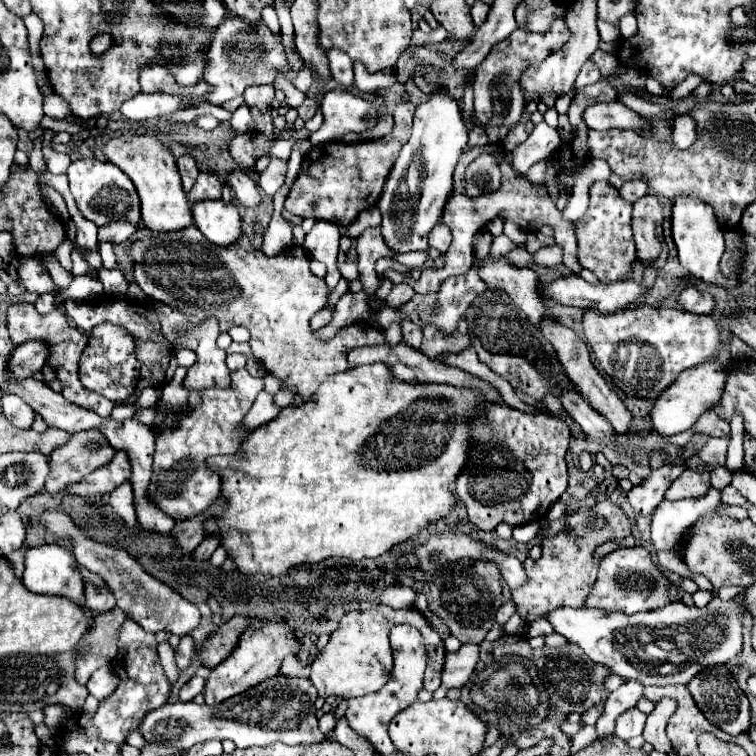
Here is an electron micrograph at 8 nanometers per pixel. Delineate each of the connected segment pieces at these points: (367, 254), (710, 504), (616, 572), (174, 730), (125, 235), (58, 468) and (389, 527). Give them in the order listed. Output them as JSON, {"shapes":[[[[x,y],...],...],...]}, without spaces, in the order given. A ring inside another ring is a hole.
{"shapes":[[[[365,229],[357,239],[357,265],[359,265],[359,279],[363,283],[363,291],[375,293],[379,287],[377,273],[375,273],[375,261],[379,257],[391,257],[393,251],[385,245],[381,237],[381,229]]],[[[711,487],[703,497],[663,501],[653,513],[651,522],[651,545],[655,551],[673,549],[681,541],[686,528],[692,526],[699,517],[715,511],[721,505],[719,489]]],[[[625,547],[609,553],[599,567],[599,577],[593,585],[591,595],[585,601],[585,607],[597,607],[605,611],[623,611],[633,615],[637,611],[661,609],[671,601],[679,601],[677,585],[671,583],[661,569],[651,561],[651,555],[645,547]]],[[[273,677],[245,693],[239,693],[219,705],[197,705],[189,703],[165,703],[159,711],[147,713],[143,717],[143,725],[139,725],[139,733],[147,743],[159,745],[175,745],[179,749],[189,749],[195,743],[203,743],[209,739],[231,739],[237,747],[245,749],[251,745],[269,745],[275,741],[297,745],[297,743],[321,743],[325,735],[319,731],[315,717],[315,699],[317,689],[309,679],[293,679],[293,677]]],[[[111,221],[109,225],[99,227],[99,241],[109,241],[109,243],[123,243],[131,239],[137,233],[137,225],[131,225],[131,221]]],[[[99,431],[73,433],[71,441],[55,449],[49,457],[51,473],[45,481],[45,491],[57,493],[63,491],[67,485],[79,483],[95,469],[107,465],[113,455],[115,449]],[[89,443],[97,443],[97,449],[91,449]]],[[[371,363],[371,365],[361,365],[353,367],[349,371],[337,373],[329,377],[325,383],[319,385],[317,393],[313,395],[315,399],[295,405],[295,407],[285,407],[277,419],[271,423],[255,429],[249,433],[249,437],[243,441],[239,453],[235,455],[217,455],[209,457],[207,465],[213,467],[221,479],[221,495],[227,497],[229,509],[223,513],[219,521],[209,519],[205,523],[207,535],[221,533],[223,547],[227,553],[235,559],[235,565],[241,573],[263,573],[263,575],[283,575],[287,569],[295,565],[313,565],[319,563],[327,557],[347,557],[347,559],[377,559],[383,553],[387,553],[393,545],[403,543],[407,539],[413,539],[417,533],[427,529],[431,523],[443,519],[457,503],[455,497],[455,481],[459,473],[463,471],[469,451],[471,451],[471,435],[469,435],[469,425],[471,417],[477,409],[477,405],[489,405],[491,401],[477,389],[469,387],[453,387],[453,385],[431,385],[431,383],[403,383],[397,381],[391,369],[385,363]]]]}

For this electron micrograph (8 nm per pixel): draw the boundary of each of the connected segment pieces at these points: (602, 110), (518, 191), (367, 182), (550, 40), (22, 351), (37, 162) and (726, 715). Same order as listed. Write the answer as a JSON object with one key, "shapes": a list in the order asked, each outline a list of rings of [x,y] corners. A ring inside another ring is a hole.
{"shapes":[[[[611,101],[611,103],[591,103],[583,111],[583,121],[589,129],[597,131],[607,131],[607,129],[633,129],[633,131],[643,131],[651,129],[651,125],[633,113],[629,107]]],[[[467,151],[467,153],[463,153],[463,155],[461,155],[461,159],[459,159],[459,165],[457,165],[457,169],[455,169],[455,189],[453,189],[453,195],[449,197],[449,201],[447,201],[447,207],[445,207],[445,225],[447,225],[447,227],[451,229],[451,233],[453,233],[453,243],[451,243],[451,247],[449,247],[449,251],[445,253],[445,267],[443,267],[443,269],[439,269],[439,271],[435,271],[435,269],[423,269],[423,271],[421,271],[421,277],[419,277],[419,279],[413,279],[413,281],[409,281],[409,285],[411,285],[413,289],[415,289],[415,293],[437,293],[437,289],[439,289],[439,285],[441,285],[441,281],[445,281],[447,277],[453,277],[453,275],[463,275],[463,273],[467,273],[467,271],[471,269],[471,265],[473,265],[473,261],[475,261],[475,255],[473,255],[473,245],[471,245],[471,241],[473,241],[473,235],[475,235],[477,231],[481,231],[481,229],[483,229],[483,227],[485,227],[485,225],[487,225],[487,223],[489,223],[491,219],[495,219],[495,217],[503,217],[503,219],[511,219],[511,221],[513,221],[513,223],[517,223],[517,225],[519,225],[519,227],[521,227],[521,229],[523,229],[525,233],[533,233],[533,229],[539,229],[541,225],[549,225],[549,227],[553,227],[553,229],[555,229],[555,241],[557,241],[557,245],[561,245],[561,247],[565,249],[565,257],[563,257],[563,259],[565,259],[565,267],[569,267],[569,269],[571,269],[573,273],[579,273],[579,269],[581,269],[581,265],[579,265],[579,261],[577,261],[577,241],[575,241],[575,231],[573,231],[573,225],[571,225],[571,223],[567,223],[567,221],[563,221],[563,217],[561,217],[561,211],[559,211],[559,209],[555,207],[555,203],[553,203],[553,201],[549,199],[549,193],[547,193],[547,187],[545,187],[545,185],[535,185],[535,183],[531,183],[531,181],[527,181],[527,179],[521,179],[521,177],[517,177],[517,175],[513,173],[513,169],[511,169],[511,165],[509,165],[509,163],[507,163],[505,159],[501,159],[501,163],[499,163],[499,158],[498,158],[499,169],[501,169],[501,187],[499,187],[497,191],[493,191],[493,193],[489,193],[489,195],[479,195],[479,197],[467,197],[467,195],[463,195],[463,191],[461,191],[461,189],[463,189],[463,173],[465,173],[465,169],[467,169],[467,165],[469,165],[469,163],[471,163],[471,151]]],[[[401,101],[393,111],[395,129],[371,141],[359,143],[325,143],[313,147],[301,163],[301,171],[287,195],[285,209],[299,217],[315,217],[323,221],[331,221],[337,225],[349,225],[361,211],[375,207],[383,189],[383,183],[401,151],[401,147],[409,141],[411,121],[413,121],[415,105],[411,101]]],[[[565,5],[565,11],[553,19],[551,27],[545,33],[531,33],[525,29],[513,31],[505,41],[499,41],[495,49],[483,59],[483,63],[475,69],[475,117],[479,119],[481,125],[505,125],[505,127],[515,127],[523,115],[525,109],[525,95],[521,89],[521,75],[525,73],[527,67],[539,65],[545,61],[551,53],[557,53],[567,41],[569,41],[569,29],[565,23],[567,11],[571,11],[573,5]]],[[[27,341],[15,347],[9,359],[9,373],[13,379],[27,379],[47,363],[47,345],[43,341]]],[[[39,139],[33,141],[33,151],[29,153],[29,165],[35,171],[41,171],[45,167],[45,159],[43,159],[43,153],[41,153],[41,141]]],[[[713,665],[711,669],[703,669],[703,673],[699,673],[699,677],[691,679],[687,689],[695,697],[695,703],[699,705],[701,713],[721,731],[735,737],[749,729],[749,725],[751,725],[749,723],[749,719],[751,719],[749,701],[745,697],[745,693],[741,691],[741,687],[737,685],[737,681],[733,679],[733,673],[729,671],[727,665]]]]}

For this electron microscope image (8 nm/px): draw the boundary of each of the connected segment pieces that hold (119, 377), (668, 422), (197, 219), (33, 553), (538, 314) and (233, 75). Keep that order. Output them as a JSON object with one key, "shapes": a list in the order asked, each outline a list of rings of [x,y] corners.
{"shapes":[[[[113,323],[97,325],[91,331],[89,343],[81,355],[79,379],[87,389],[91,389],[115,403],[131,397],[135,393],[137,381],[139,381],[139,361],[135,357],[135,341],[133,341],[131,333]]],[[[705,361],[703,365],[691,367],[683,371],[677,381],[655,399],[653,411],[651,411],[651,425],[661,435],[677,435],[681,431],[691,429],[697,419],[707,413],[711,407],[715,407],[723,397],[723,385],[727,381],[727,367],[723,367],[717,361]]],[[[199,201],[191,205],[193,225],[215,245],[227,247],[241,235],[241,217],[235,203]]],[[[39,545],[25,549],[25,571],[23,571],[23,585],[33,593],[41,595],[59,595],[71,601],[83,603],[83,577],[79,573],[77,561],[73,553],[59,545]]],[[[485,257],[479,261],[479,277],[489,289],[505,291],[535,327],[547,317],[545,303],[537,291],[539,277],[529,267],[515,267],[507,257]]],[[[239,17],[227,19],[223,25],[215,29],[213,43],[209,49],[209,69],[205,73],[205,81],[213,87],[203,101],[213,105],[223,105],[225,101],[243,95],[249,85],[267,85],[271,83],[271,61],[287,61],[281,37],[273,35],[269,27],[261,23],[247,23]]]]}

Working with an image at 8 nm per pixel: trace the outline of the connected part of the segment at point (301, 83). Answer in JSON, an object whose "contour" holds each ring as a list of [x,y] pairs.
{"contour":[[[303,67],[303,69],[297,71],[297,73],[295,73],[293,69],[287,69],[287,77],[289,77],[289,81],[303,93],[307,93],[309,87],[311,87],[311,83],[313,83],[313,73],[311,73],[309,67]]]}

